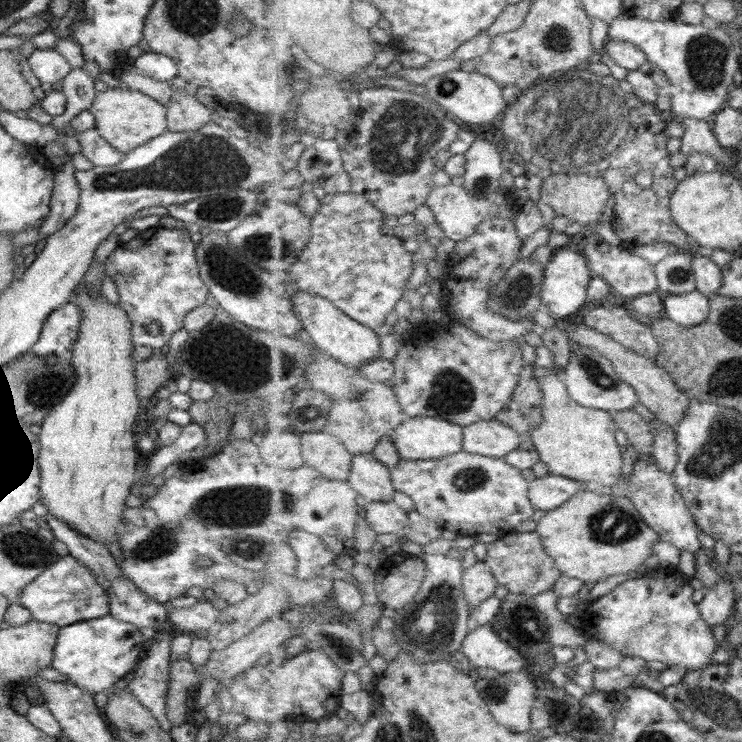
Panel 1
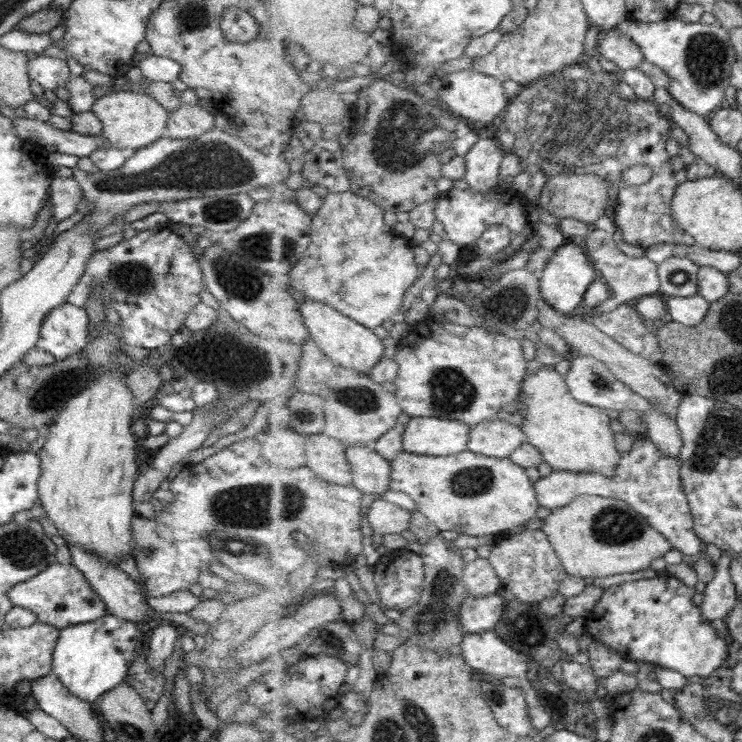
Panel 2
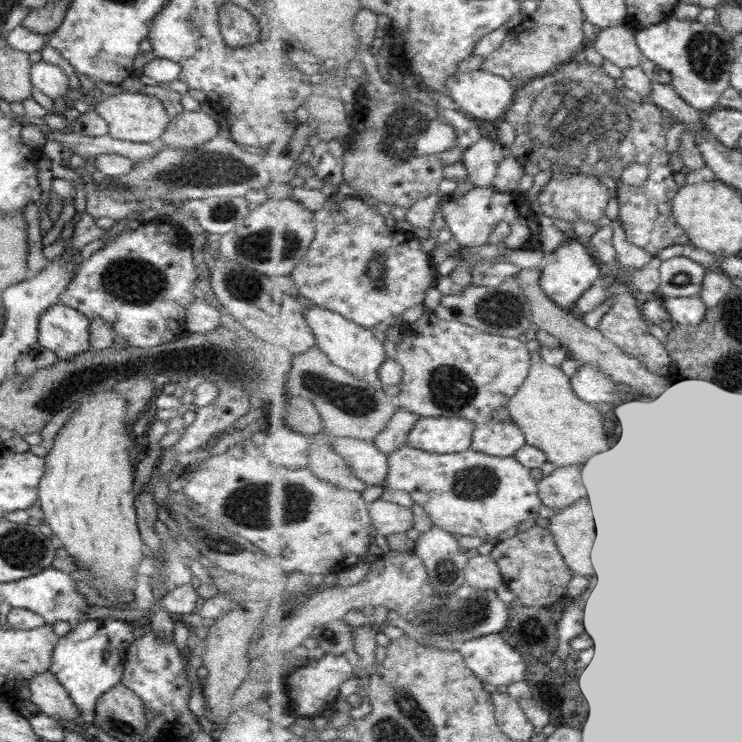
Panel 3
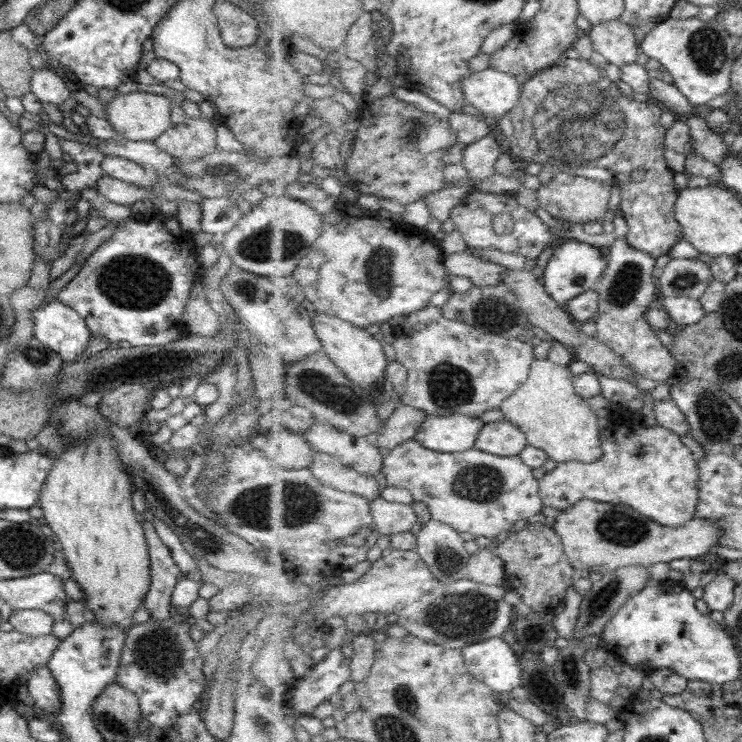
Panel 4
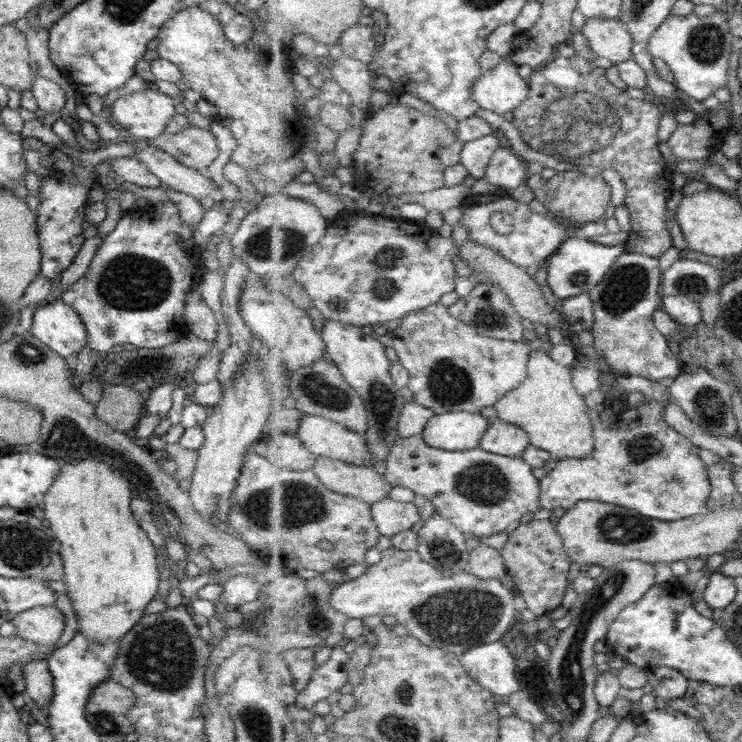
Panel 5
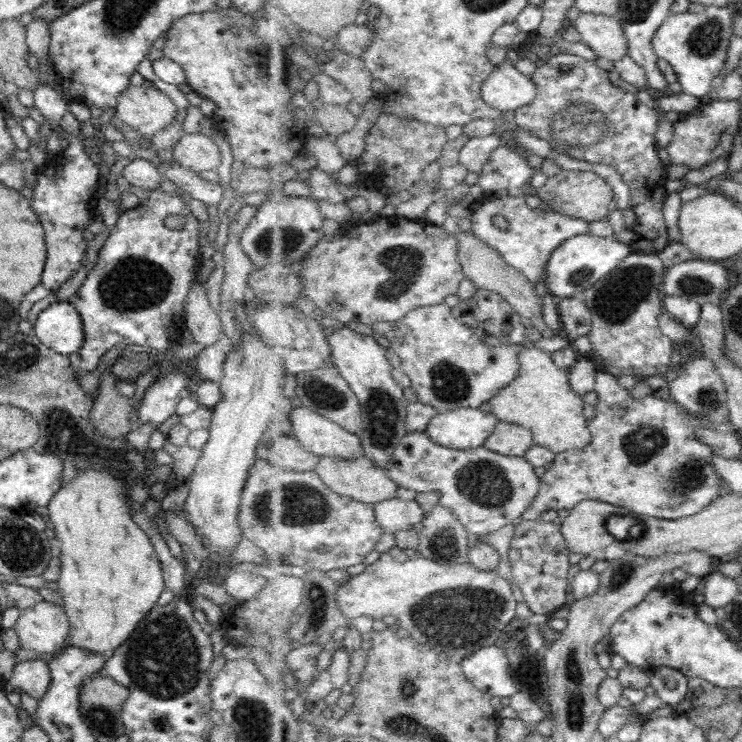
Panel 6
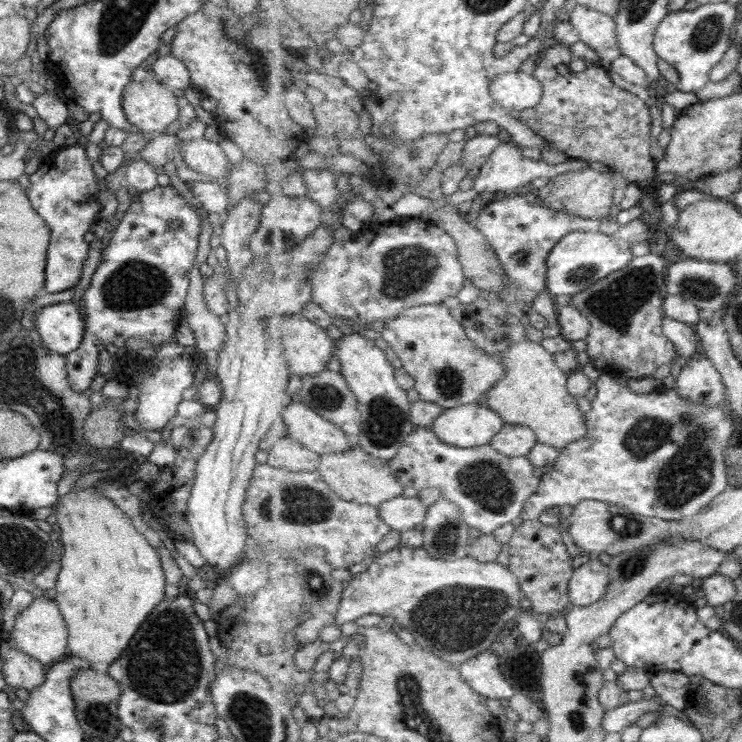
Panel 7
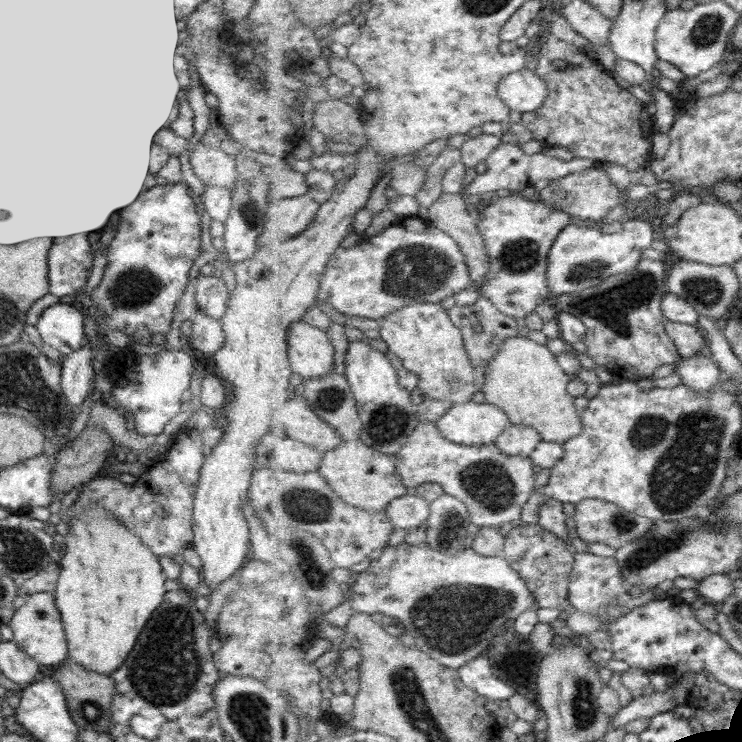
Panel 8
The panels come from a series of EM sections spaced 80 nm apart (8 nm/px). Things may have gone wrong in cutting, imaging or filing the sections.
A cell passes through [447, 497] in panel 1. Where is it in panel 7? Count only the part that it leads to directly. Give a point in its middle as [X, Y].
[492, 489]

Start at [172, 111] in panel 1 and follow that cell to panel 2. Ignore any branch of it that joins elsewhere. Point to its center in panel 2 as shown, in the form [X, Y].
[189, 120]

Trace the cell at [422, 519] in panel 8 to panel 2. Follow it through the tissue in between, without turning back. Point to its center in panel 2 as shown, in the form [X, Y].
[384, 518]

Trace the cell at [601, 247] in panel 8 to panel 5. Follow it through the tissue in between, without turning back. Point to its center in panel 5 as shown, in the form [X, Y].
[576, 268]

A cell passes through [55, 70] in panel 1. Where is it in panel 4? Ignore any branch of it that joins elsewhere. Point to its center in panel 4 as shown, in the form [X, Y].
[46, 86]

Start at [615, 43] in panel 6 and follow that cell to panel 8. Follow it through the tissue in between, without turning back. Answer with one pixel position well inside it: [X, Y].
[586, 18]

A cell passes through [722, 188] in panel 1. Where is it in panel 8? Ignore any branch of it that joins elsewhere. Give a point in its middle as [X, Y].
[711, 234]

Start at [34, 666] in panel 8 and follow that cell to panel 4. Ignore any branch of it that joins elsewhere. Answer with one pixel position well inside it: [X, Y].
[41, 685]

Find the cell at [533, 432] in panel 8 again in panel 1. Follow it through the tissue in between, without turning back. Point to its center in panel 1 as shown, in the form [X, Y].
[491, 438]

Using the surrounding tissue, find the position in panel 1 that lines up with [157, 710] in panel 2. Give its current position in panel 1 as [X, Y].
[157, 710]

